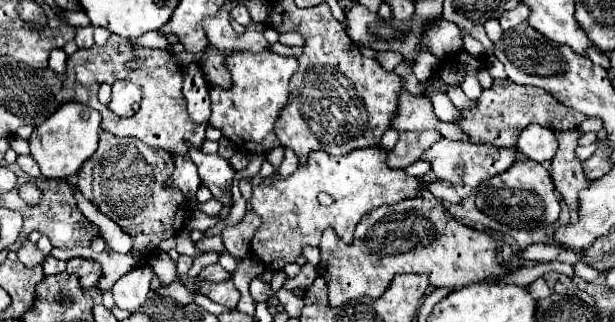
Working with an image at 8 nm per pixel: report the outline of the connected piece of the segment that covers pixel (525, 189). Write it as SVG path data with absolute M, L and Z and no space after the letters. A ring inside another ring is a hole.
M519 160L515 166L497 174L495 178L477 186L475 206L487 214L489 218L517 230L531 230L531 228L545 228L551 226L559 218L559 198L555 192L555 184L549 172L531 160Z

